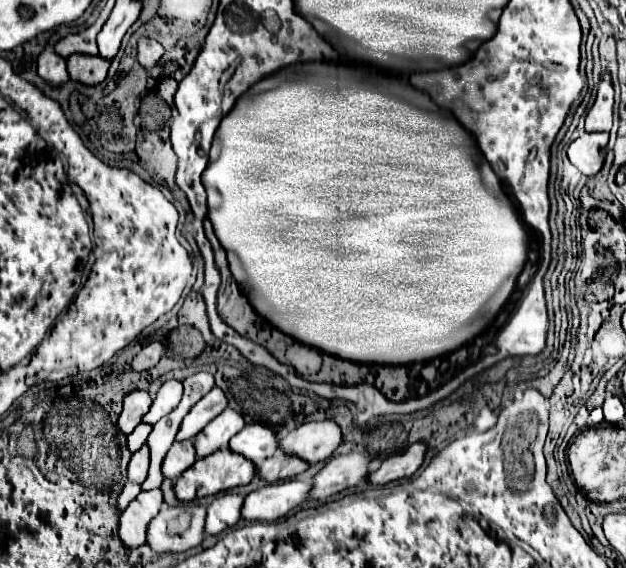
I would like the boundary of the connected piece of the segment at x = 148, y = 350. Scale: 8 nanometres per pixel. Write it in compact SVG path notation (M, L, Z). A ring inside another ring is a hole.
M150 342L148 346L144 346L132 360L132 370L142 372L148 370L152 366L158 364L158 360L164 356L164 346L160 342Z

